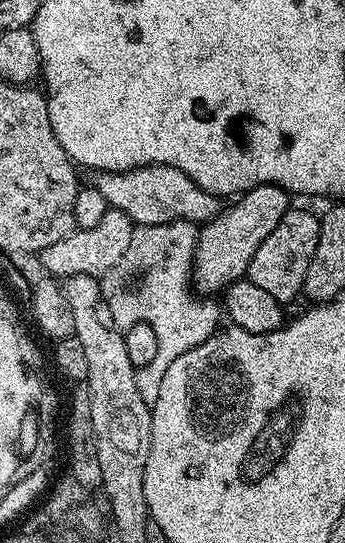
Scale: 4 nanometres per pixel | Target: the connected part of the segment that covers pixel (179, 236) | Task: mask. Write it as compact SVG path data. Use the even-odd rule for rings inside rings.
M188 220L135 227L126 259L122 261L120 268L121 271L139 272L138 288L126 292L118 274L109 277L110 284L102 284L102 293L112 310L115 328L125 330L141 322L152 322L156 330L156 358L148 362L148 366L142 369L142 374L136 377L140 398L144 398L144 402L151 406L156 402L156 394L160 394L160 381L164 379L168 366L172 366L172 362L176 362L180 354L188 354L188 350L200 346L200 342L213 336L220 328L219 305L217 308L210 298L196 300L190 296L194 251L199 231L199 225Z

